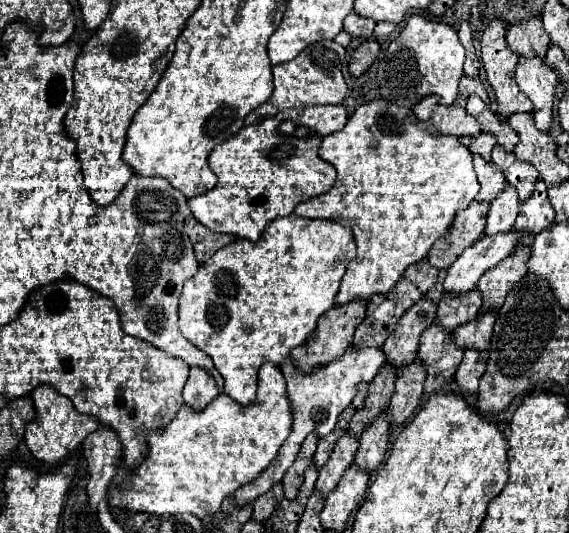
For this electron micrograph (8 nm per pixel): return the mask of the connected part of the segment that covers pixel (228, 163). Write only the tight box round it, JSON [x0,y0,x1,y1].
[188,105,348,241]

